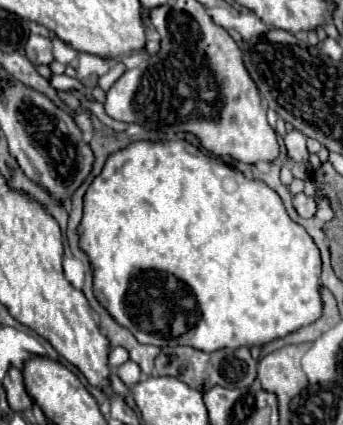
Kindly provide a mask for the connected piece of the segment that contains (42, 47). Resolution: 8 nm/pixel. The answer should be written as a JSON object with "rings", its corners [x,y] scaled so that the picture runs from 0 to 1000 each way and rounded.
{"rings":[[[87,82],[76,101],[76,134],[93,153],[146,153],[157,144],[152,134],[152,96],[122,82]]]}

